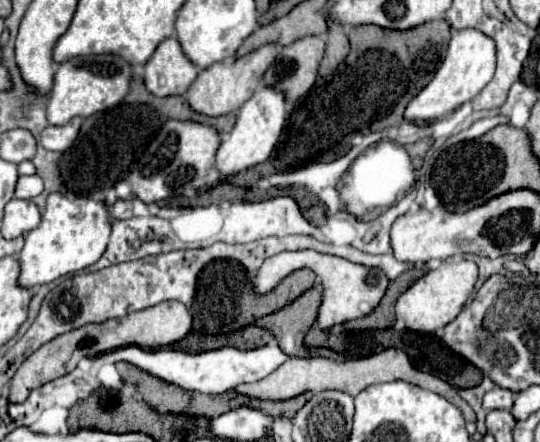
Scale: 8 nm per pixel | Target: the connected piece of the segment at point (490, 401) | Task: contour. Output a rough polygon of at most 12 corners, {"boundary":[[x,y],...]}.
{"boundary":[[493,387],[483,397],[483,409],[511,409],[515,393]]}

